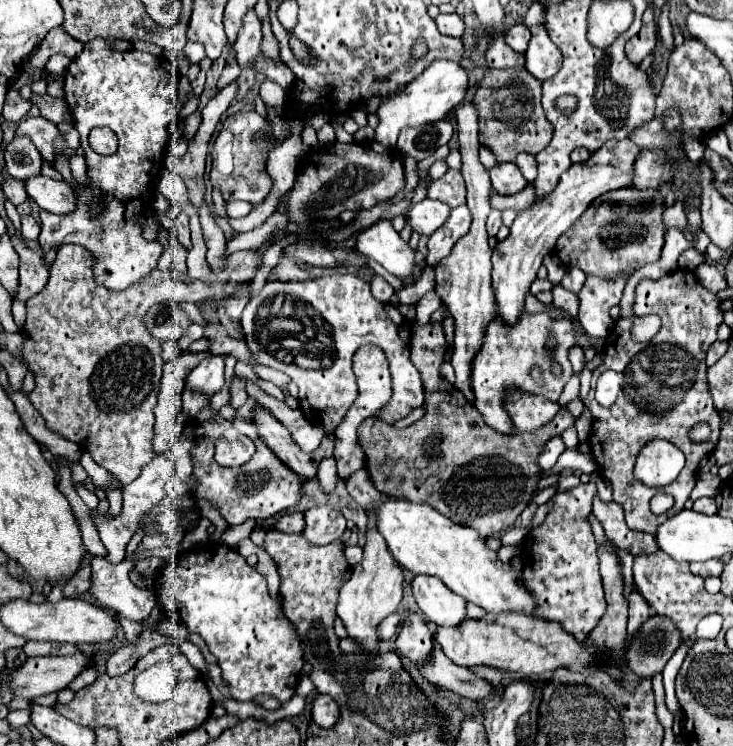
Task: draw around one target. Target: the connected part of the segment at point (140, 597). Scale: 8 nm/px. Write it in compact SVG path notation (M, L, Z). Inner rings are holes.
M126 555L126 559L122 561L122 563L118 563L118 565L112 565L110 561L106 561L106 559L102 559L102 557L94 557L92 559L92 587L90 587L90 593L92 593L92 597L100 603L100 605L104 605L104 607L108 607L108 609L114 609L118 615L122 615L122 617L126 617L126 619L130 619L130 621L136 621L136 623L144 623L146 619L150 619L150 615L152 615L152 609L154 609L154 605L156 605L156 595L154 593L150 593L148 589L140 589L140 587L136 587L132 581L130 581L130 577L128 577L128 573L130 573L130 569L132 569L132 557L128 557Z

